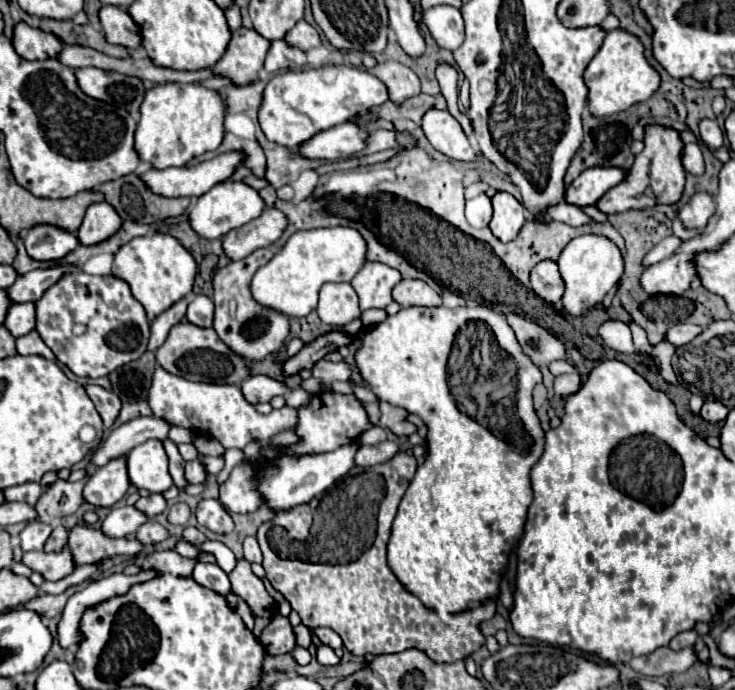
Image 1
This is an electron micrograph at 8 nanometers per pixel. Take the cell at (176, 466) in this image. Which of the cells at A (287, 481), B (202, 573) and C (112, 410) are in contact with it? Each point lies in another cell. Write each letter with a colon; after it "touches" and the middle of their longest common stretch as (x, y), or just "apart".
A: apart
B: apart
C: apart

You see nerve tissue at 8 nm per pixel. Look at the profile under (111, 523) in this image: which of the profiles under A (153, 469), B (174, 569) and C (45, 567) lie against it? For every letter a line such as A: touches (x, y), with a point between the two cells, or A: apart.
A: apart
B: apart
C: apart

